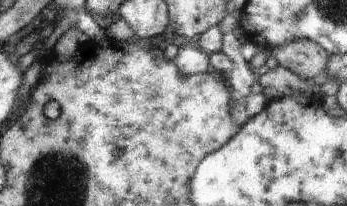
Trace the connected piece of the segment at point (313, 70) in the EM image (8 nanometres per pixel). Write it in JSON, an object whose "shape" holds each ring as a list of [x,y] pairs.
{"shape":[[[293,40],[293,42],[287,42],[283,46],[272,47],[269,51],[279,65],[294,72],[299,78],[313,79],[319,72],[327,71],[327,62],[329,62],[330,54],[323,50],[315,41]]]}

